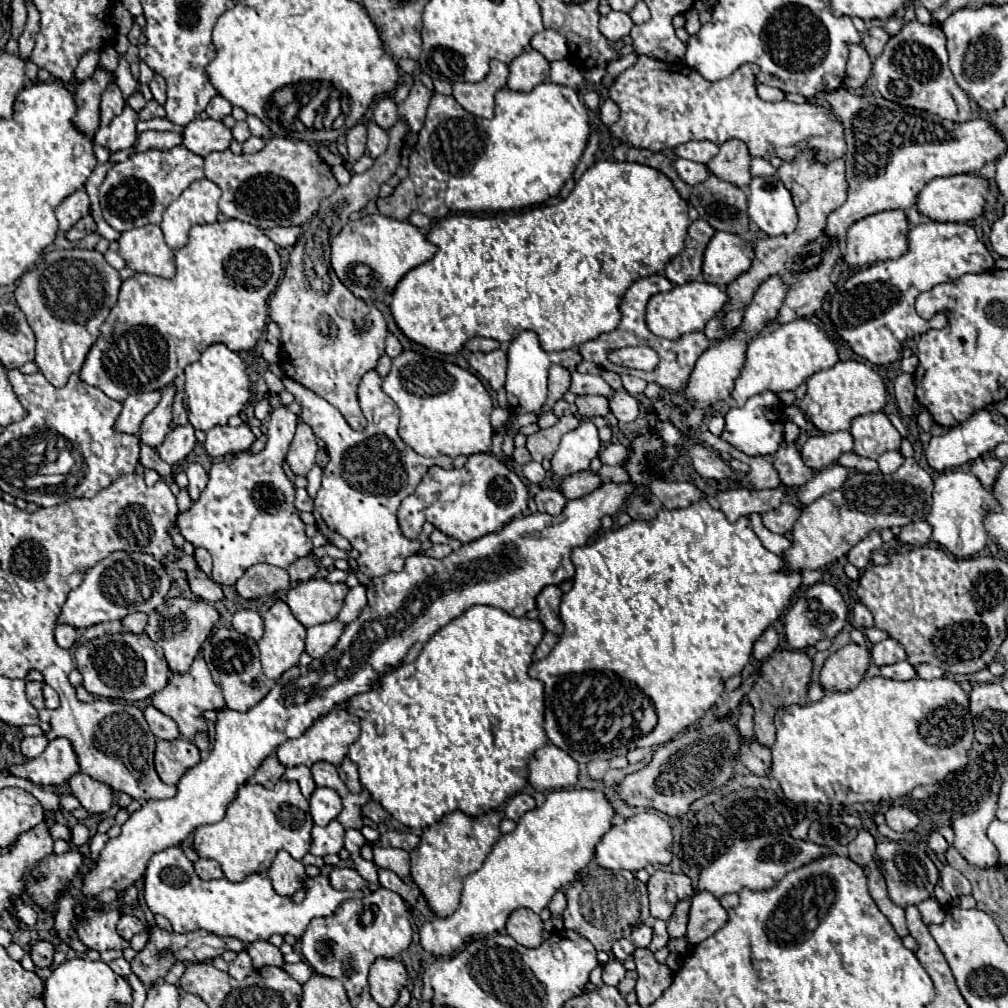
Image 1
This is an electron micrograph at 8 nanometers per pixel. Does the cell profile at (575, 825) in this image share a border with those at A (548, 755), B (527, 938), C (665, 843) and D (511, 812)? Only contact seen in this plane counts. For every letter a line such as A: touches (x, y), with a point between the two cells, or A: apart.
A: touches (559, 788)
B: touches (514, 910)
C: touches (599, 840)
D: touches (526, 812)

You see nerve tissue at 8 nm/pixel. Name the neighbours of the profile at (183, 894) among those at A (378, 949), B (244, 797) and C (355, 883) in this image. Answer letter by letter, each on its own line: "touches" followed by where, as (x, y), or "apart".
A: touches (332, 913)
B: touches (245, 876)
C: touches (340, 889)

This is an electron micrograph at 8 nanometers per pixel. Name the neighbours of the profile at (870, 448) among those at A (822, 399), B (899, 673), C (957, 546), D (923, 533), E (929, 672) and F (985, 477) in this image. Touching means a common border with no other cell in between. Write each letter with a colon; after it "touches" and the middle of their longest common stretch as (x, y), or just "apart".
A: touches (862, 414)
B: apart
C: apart
D: apart
E: apart
F: apart

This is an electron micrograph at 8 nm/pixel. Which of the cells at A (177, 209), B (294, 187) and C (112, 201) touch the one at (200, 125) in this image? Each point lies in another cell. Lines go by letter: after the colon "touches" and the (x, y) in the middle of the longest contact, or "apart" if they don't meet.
A: apart
B: touches (217, 151)
C: touches (192, 151)

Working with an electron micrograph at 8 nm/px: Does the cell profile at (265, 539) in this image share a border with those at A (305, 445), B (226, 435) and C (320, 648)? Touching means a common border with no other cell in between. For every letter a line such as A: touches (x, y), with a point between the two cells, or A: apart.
A: touches (291, 442)
B: touches (231, 454)
C: apart

